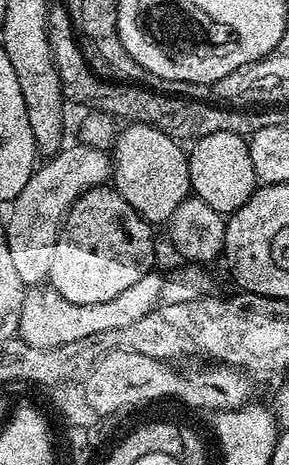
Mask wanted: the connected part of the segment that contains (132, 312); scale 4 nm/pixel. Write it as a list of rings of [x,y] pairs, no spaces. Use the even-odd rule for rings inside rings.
[[[153,271],[142,275],[134,287],[126,287],[126,291],[114,295],[114,299],[106,299],[106,303],[70,303],[70,299],[62,299],[62,295],[51,287],[29,288],[22,303],[19,340],[39,349],[63,349],[68,343],[86,339],[100,331],[126,328],[161,304],[165,278],[159,277],[158,273]]]

